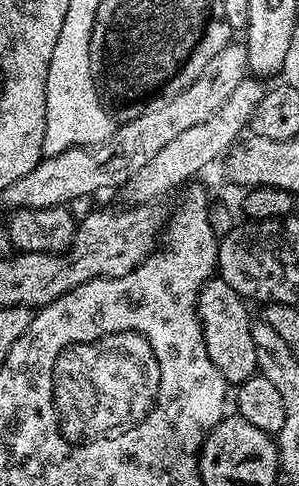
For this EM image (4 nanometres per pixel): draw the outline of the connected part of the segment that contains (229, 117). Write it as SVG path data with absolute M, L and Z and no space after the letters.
M246 78L239 82L239 86L231 94L227 102L223 102L219 110L207 122L199 122L199 126L191 126L188 130L183 130L179 138L171 138L143 170L135 170L131 178L120 189L119 195L126 201L129 206L147 206L153 201L165 196L168 192L176 190L180 184L185 183L196 172L201 172L208 166L212 160L220 161L225 153L246 135L250 120L257 113L261 100L265 97L267 91L266 85L257 78Z

